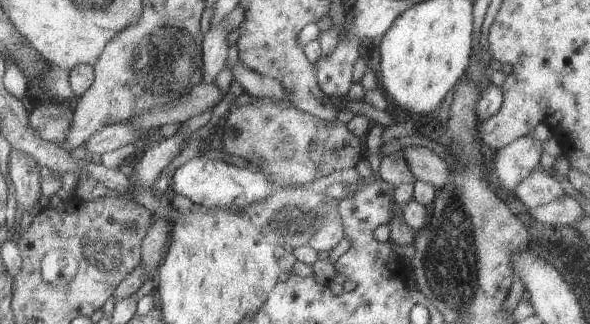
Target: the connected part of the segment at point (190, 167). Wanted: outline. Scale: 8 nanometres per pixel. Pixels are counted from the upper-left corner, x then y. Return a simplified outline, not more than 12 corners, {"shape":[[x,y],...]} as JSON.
{"shape":[[195,156],[170,191],[205,208],[243,209],[277,193],[264,173]]}

